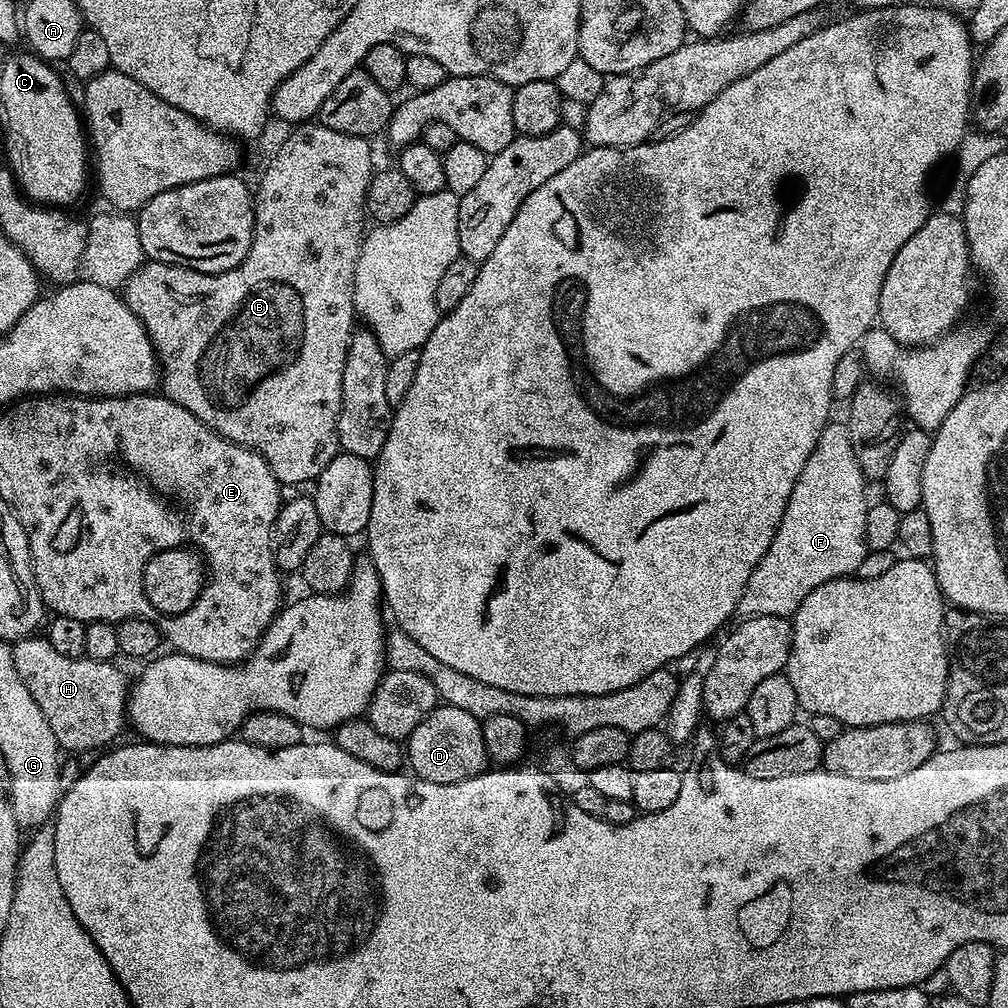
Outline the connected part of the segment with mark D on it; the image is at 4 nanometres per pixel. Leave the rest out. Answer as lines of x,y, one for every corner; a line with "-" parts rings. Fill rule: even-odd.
441,703
408,735
406,764
419,780
435,784
453,784
477,776
490,764
486,742
482,742
481,721
466,710
458,710
458,706

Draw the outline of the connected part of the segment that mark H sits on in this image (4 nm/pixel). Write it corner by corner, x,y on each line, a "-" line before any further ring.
46,654
38,664
40,668
19,668
18,678
22,678
22,682
30,686
30,692
34,692
34,702
38,702
38,710
46,714
46,722
50,722
50,730
54,730
54,738
61,749
65,753
88,752
91,748
103,749
111,745
111,740
126,728
130,680
124,677
123,670
115,668
117,665
107,660
75,660
62,654

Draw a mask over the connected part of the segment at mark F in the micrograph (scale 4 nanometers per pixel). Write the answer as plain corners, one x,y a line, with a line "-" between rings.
828,423
822,434
818,434
814,454
806,458
806,466
802,466
802,474
798,474
794,490
790,490
790,498
786,502
782,522
774,534
774,542
770,542
770,550
762,554
762,562
754,566
754,574
750,574
746,590
742,590
742,598
736,607
741,617
791,617
792,613
798,610
802,598
810,594
810,590
822,586
822,582
842,580
856,573
858,566
862,566
862,558
870,551
866,542
866,514
870,499
868,500
867,494
864,493
864,487
866,481
858,466
858,458
854,458
847,427
843,423

